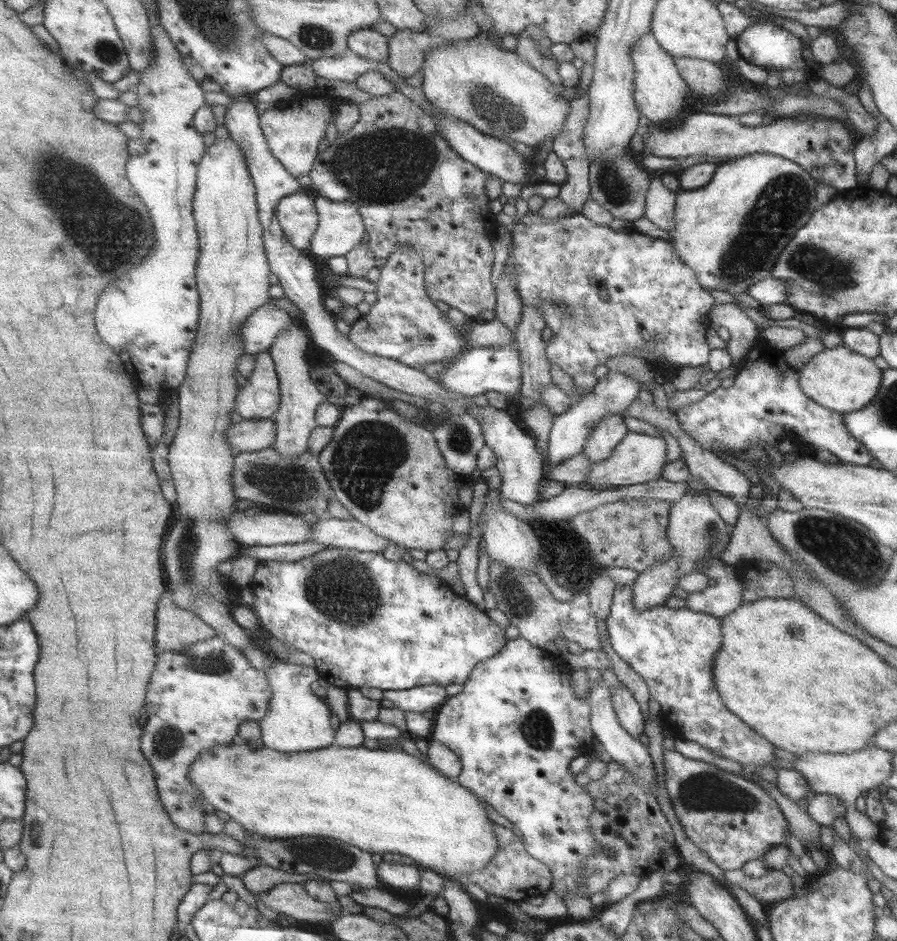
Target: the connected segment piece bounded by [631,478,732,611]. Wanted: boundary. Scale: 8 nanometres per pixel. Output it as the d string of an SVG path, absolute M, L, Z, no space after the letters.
M690 478L685 482L688 492L670 503L667 543L673 549L671 558L657 562L657 566L651 566L640 572L631 586L631 600L638 611L652 606L665 605L667 599L672 596L671 593L676 588L679 577L697 572L702 578L703 562L719 560L721 553L729 545L732 528L723 522L722 518L717 515L717 510L709 502L710 487L694 482Z

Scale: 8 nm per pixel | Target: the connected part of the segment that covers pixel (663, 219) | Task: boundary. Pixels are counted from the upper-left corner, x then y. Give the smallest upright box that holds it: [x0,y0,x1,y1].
[644,178,676,232]

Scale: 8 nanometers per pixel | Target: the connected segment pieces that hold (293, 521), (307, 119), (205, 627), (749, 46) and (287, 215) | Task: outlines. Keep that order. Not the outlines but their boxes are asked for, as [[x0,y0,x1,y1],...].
[[227,511,313,546],[261,98,351,178],[155,596,217,655],[733,24,820,82],[278,190,320,252]]

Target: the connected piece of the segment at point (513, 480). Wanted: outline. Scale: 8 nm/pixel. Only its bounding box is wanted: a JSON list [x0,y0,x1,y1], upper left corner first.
[463,403,546,505]

